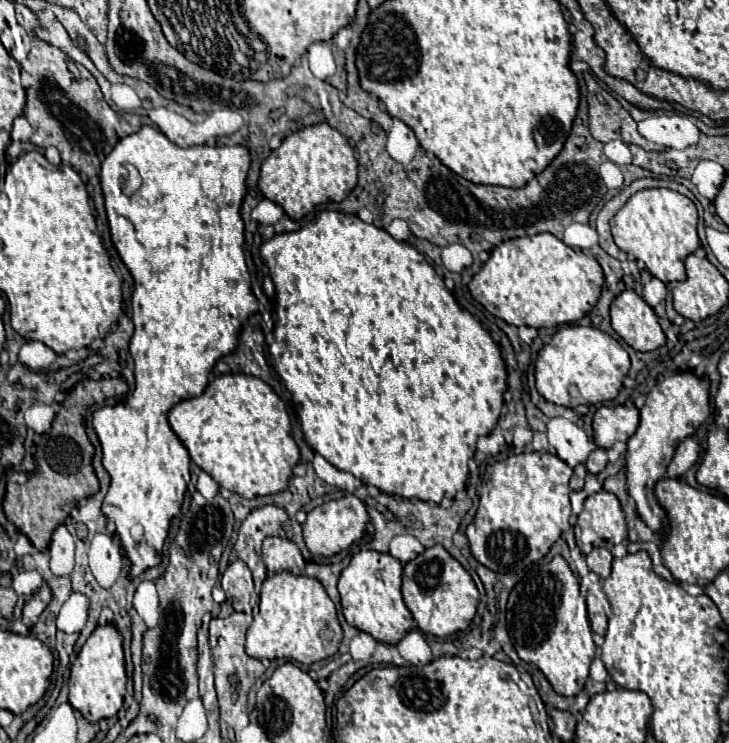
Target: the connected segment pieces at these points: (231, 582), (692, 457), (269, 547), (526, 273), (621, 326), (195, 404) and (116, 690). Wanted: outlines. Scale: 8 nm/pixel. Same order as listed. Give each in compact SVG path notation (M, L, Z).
M241 559L233 561L225 569L221 577L221 585L227 595L227 603L231 603L235 611L253 615L252 606L249 603L251 593L254 591L254 582L251 579L249 567Z
M687 437L685 441L679 443L679 447L667 467L667 475L681 477L697 459L699 459L699 445L691 437Z
M267 537L263 541L263 561L271 573L289 571L293 575L301 575L305 569L299 547L287 537Z
M551 233L515 237L491 251L491 257L469 281L469 293L491 315L521 327L557 327L575 323L597 303L603 287L603 269L595 257L571 249Z
M633 289L621 291L611 301L611 325L637 351L653 351L665 343L659 317Z
M219 375L199 397L177 403L169 411L169 425L197 467L207 471L221 487L235 491L245 499L283 491L291 477L293 465L299 463L299 447L291 437L291 421L285 403L265 381L251 375Z
M113 623L97 625L91 637L85 641L77 659L71 663L69 679L69 703L81 711L87 721L99 721L113 717L123 705L126 693L127 673L123 655L123 635Z

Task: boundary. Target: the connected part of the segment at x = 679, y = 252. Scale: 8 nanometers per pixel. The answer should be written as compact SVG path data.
M645 189L635 193L611 219L611 233L621 251L643 261L651 275L663 283L685 281L683 261L699 249L697 209L693 201L671 189Z

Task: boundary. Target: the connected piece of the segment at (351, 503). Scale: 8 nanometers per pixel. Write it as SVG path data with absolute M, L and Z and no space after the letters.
M345 495L341 499L333 499L333 501L327 501L327 503L315 507L307 515L307 521L303 525L303 537L305 537L305 543L311 553L329 557L329 555L339 553L341 549L347 549L355 541L359 541L365 535L369 525L371 525L371 519L369 519L369 513L367 513L363 501L357 499L355 495Z

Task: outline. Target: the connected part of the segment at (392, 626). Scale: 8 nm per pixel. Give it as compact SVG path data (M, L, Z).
M359 551L343 569L337 585L345 621L387 645L397 645L413 629L411 611L405 607L401 597L401 571L403 565L389 553Z

